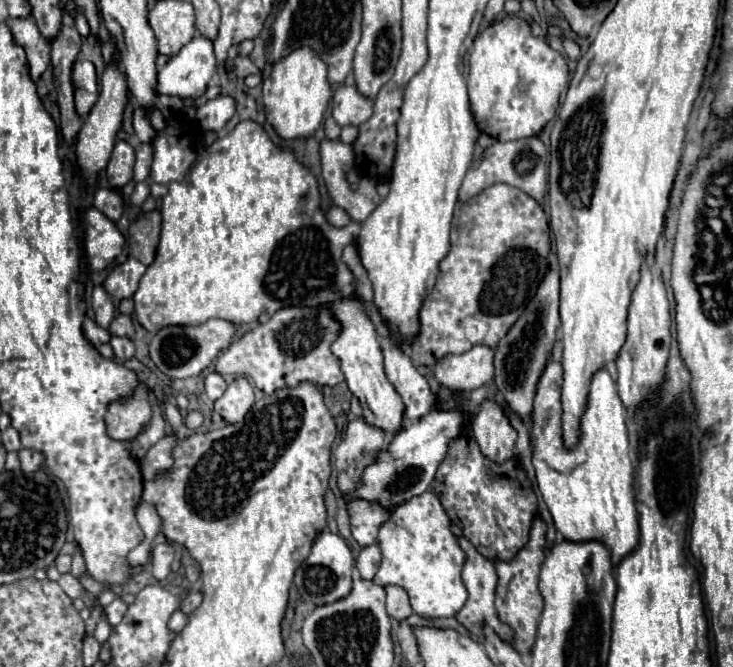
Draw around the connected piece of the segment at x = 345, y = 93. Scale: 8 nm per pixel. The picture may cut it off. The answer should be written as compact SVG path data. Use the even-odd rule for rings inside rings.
M340 85L332 97L332 115L340 127L360 125L372 117L374 101L364 97L354 85Z

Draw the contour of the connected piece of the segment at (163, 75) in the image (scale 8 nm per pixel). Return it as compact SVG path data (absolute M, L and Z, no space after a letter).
M198 33L178 55L170 57L166 67L158 73L158 93L180 99L202 97L214 71L216 59L212 41Z

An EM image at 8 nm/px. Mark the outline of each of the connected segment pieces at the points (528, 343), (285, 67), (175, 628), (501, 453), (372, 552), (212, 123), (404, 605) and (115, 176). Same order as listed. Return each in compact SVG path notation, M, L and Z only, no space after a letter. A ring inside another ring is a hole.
M550 267L550 271L546 273L544 281L538 287L536 297L526 305L524 315L514 323L514 327L506 333L506 337L496 345L494 381L496 381L498 391L504 395L506 403L520 417L528 417L532 413L536 383L544 371L548 357L552 355L554 341L558 339L558 327L560 327L558 295L560 295L558 269Z
M294 49L288 57L270 67L270 73L264 77L264 107L268 123L272 123L282 139L308 137L318 129L332 97L326 75L328 69L324 61L320 61L312 49Z
M176 611L176 613L170 617L168 627L170 627L170 631L172 631L172 633L180 633L180 631L184 629L186 621L188 621L188 617L186 617L182 611Z
M482 401L478 413L472 419L472 431L488 459L504 463L514 455L512 449L516 441L516 429L510 425L504 409L496 401Z
M374 543L370 547L364 547L356 559L356 567L364 579L374 579L376 569L380 565L380 547Z
M220 95L198 107L196 121L204 131L220 131L230 121L234 111L236 111L234 99L228 95Z
M390 585L390 587L386 587L386 593L388 593L386 611L388 611L388 615L392 619L402 621L402 619L412 615L412 609L410 609L410 603L408 603L408 595L406 595L404 589Z
M118 141L106 167L110 185L114 189L122 189L132 179L132 167L134 167L134 149L126 141Z

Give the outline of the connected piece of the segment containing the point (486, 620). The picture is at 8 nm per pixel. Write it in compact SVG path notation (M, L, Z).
M464 543L464 553L466 553L466 565L462 569L462 581L466 585L466 591L468 591L468 601L464 603L464 607L456 613L456 621L462 623L472 635L476 637L482 637L482 627L488 625L496 631L496 635L506 641L506 643L514 643L514 637L512 637L512 629L510 625L502 623L498 619L498 613L496 613L496 607L494 607L494 597L496 597L496 583L498 583L498 577L496 577L496 569L494 569L494 563L488 561L486 557L482 557L470 543Z

